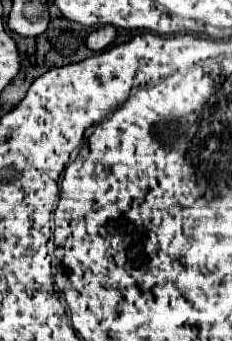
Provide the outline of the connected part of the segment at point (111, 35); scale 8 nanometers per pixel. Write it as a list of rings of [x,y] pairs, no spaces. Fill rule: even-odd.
[[[99,26],[95,32],[87,36],[87,48],[93,52],[105,50],[115,40],[115,28],[113,26]]]

